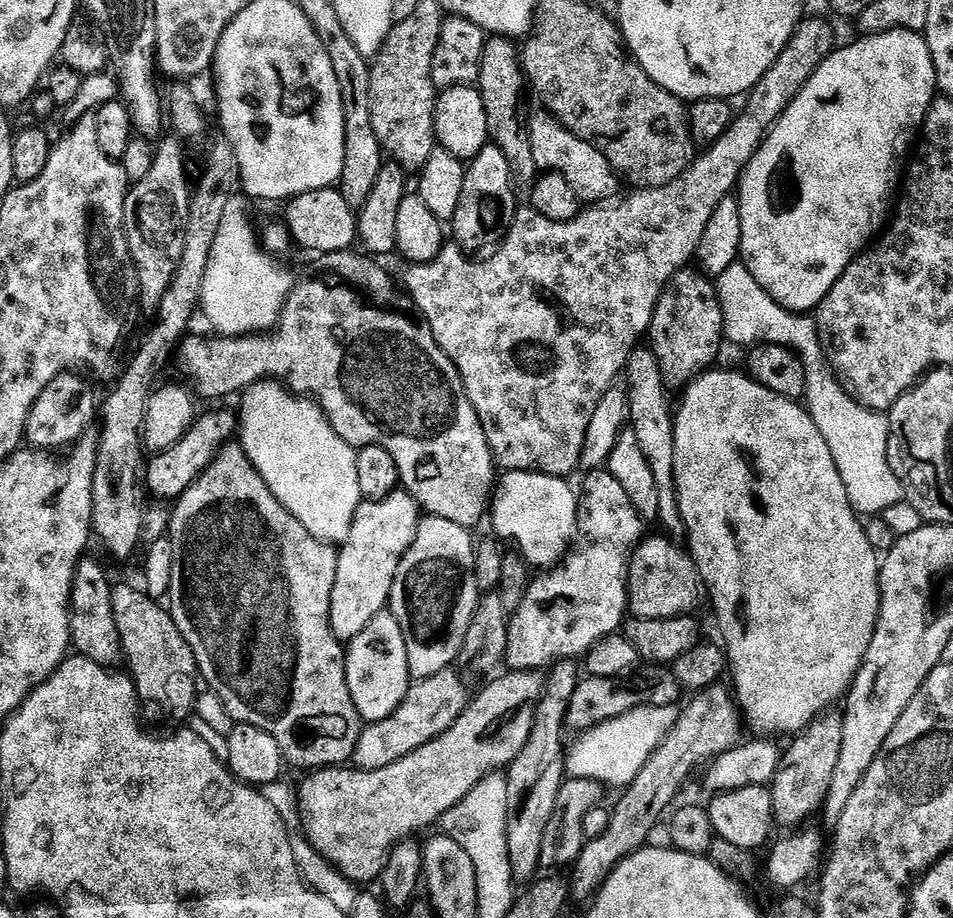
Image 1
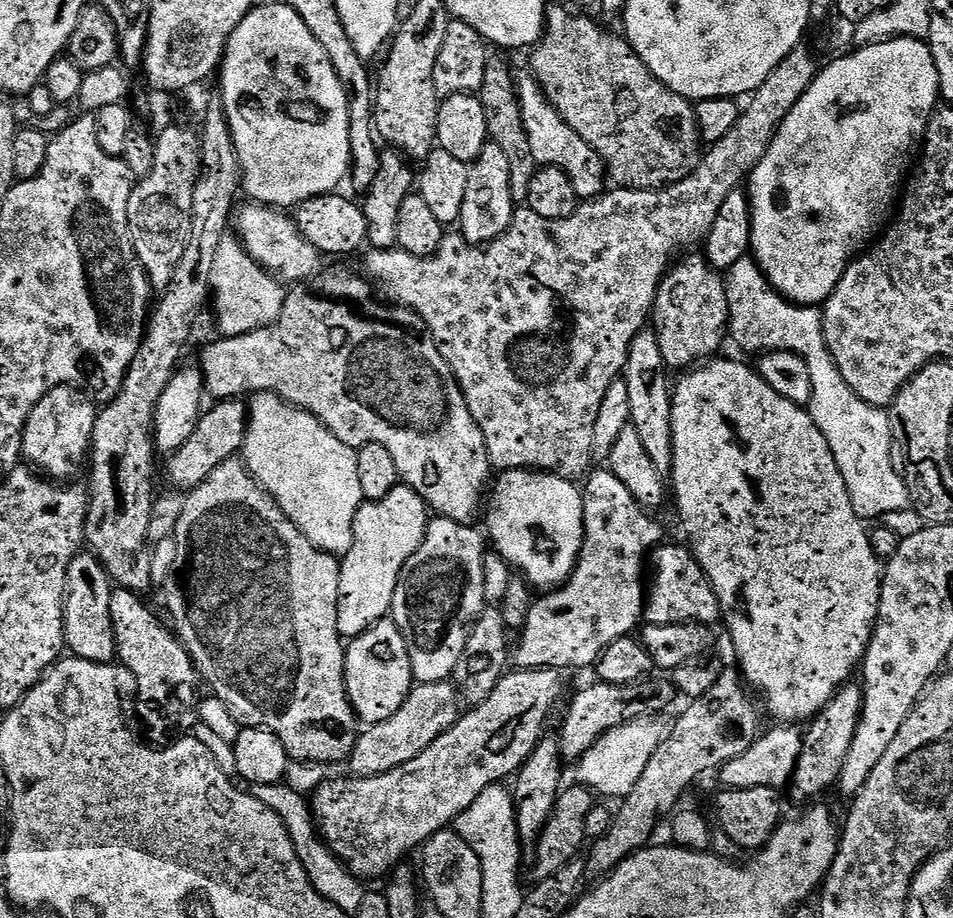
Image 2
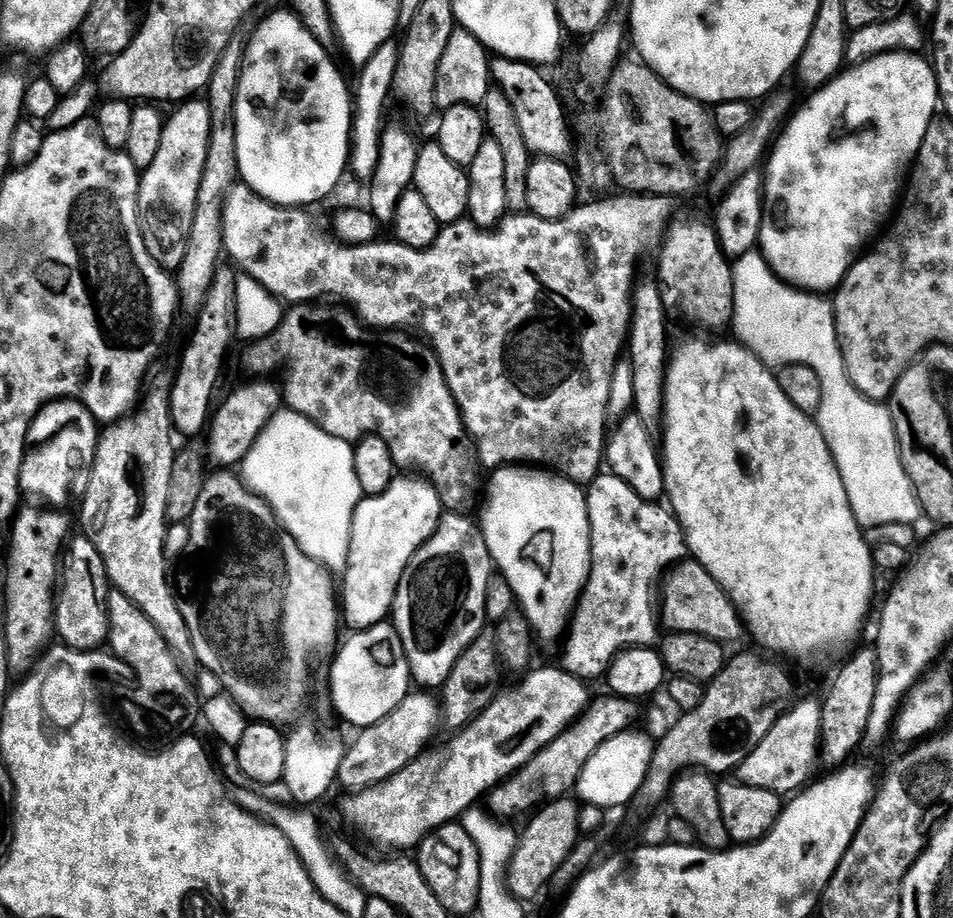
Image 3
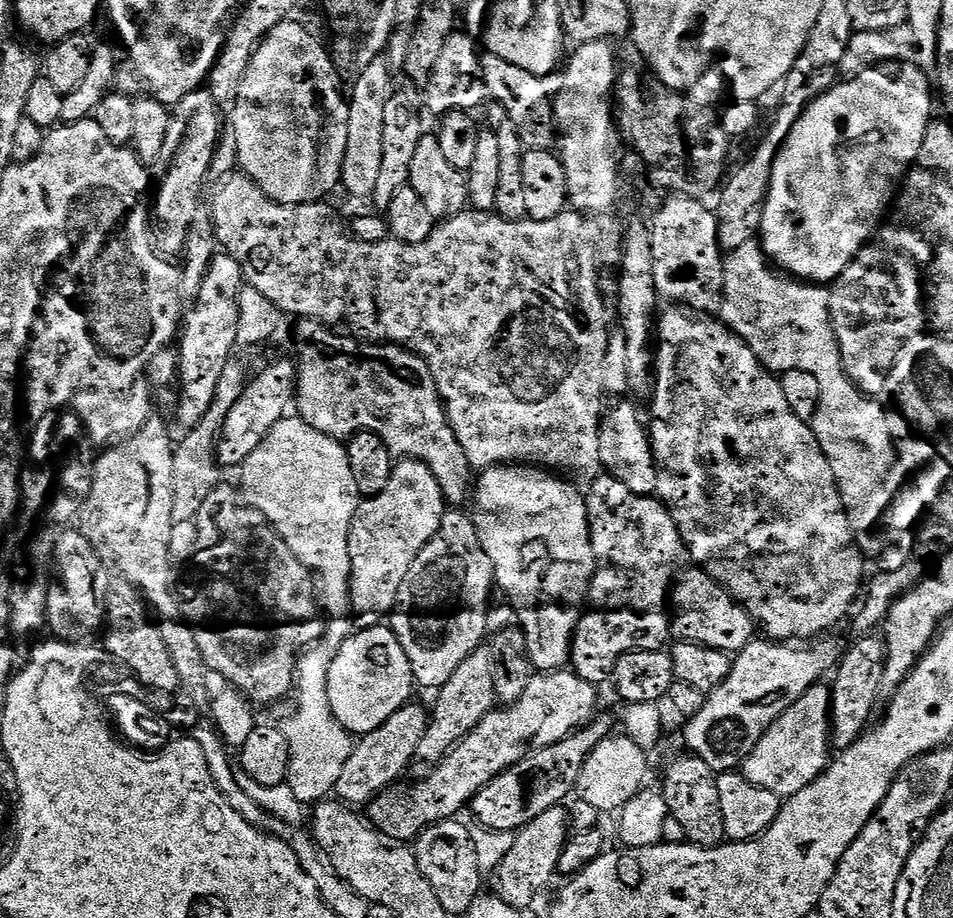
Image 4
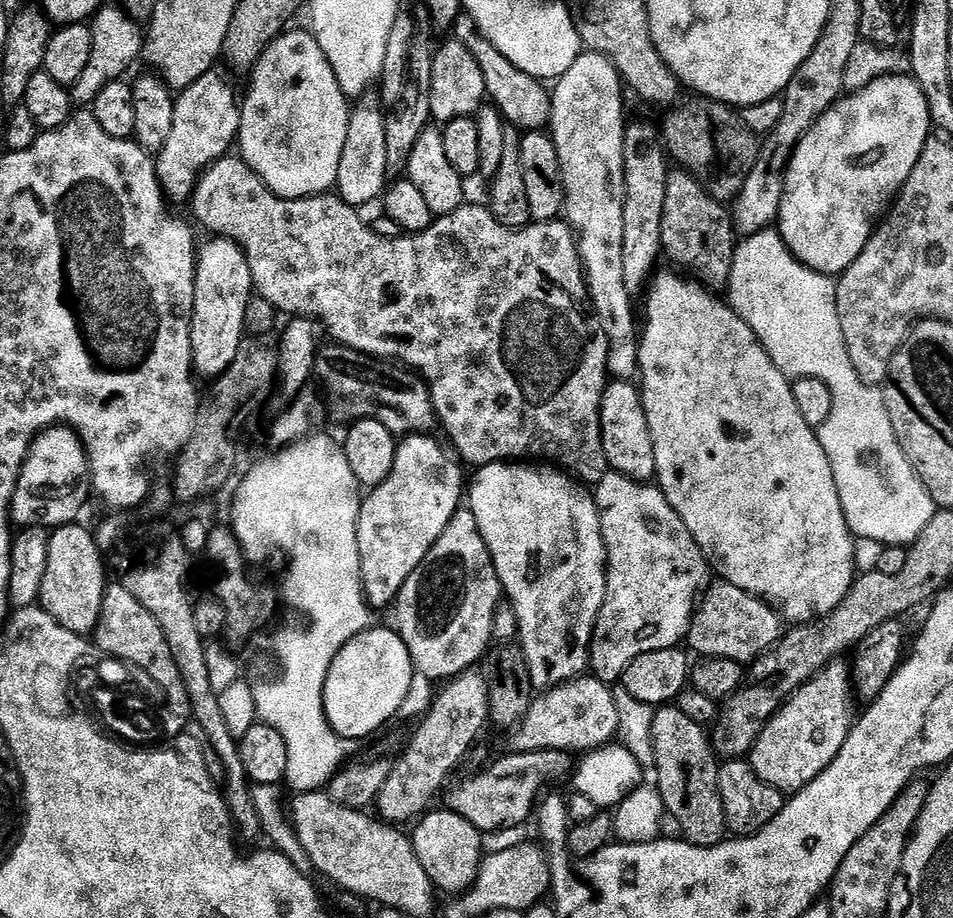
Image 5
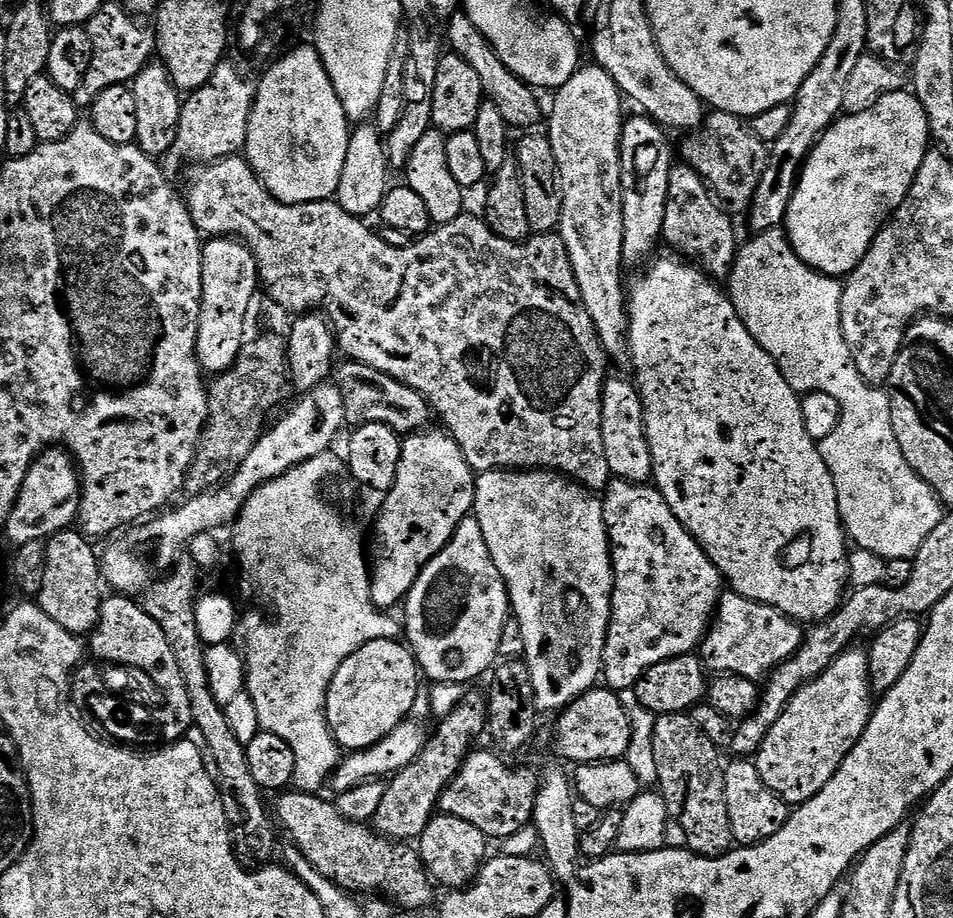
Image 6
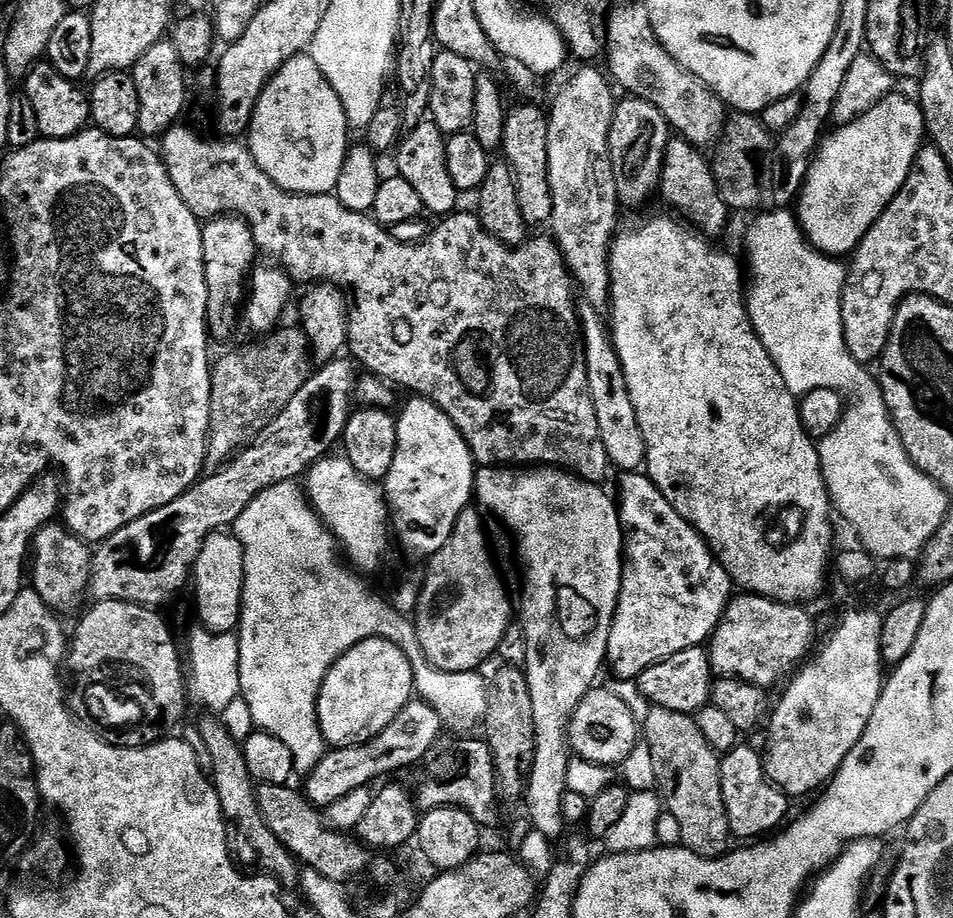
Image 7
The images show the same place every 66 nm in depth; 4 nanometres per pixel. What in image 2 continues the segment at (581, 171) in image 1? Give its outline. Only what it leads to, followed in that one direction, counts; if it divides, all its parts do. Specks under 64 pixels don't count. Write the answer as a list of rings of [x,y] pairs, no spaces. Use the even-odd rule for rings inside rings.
[[[525,74],[524,77],[521,75],[517,79],[516,97],[520,99],[526,138],[530,138],[530,154],[537,166],[561,168],[566,178],[570,178],[577,197],[581,201],[595,200],[606,188],[604,159],[590,145],[582,142],[582,138],[574,134],[574,130],[570,130],[568,123],[544,96],[544,91],[540,88],[535,76]]]

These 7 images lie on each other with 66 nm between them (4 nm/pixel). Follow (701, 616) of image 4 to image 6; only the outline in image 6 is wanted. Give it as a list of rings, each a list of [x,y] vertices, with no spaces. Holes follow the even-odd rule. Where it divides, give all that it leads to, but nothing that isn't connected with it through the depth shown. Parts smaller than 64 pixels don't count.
[[[728,590],[721,595],[714,609],[714,615],[698,645],[698,655],[705,665],[713,664],[717,673],[759,678],[771,673],[781,661],[788,660],[800,648],[805,635],[805,629],[797,621],[777,608]]]

